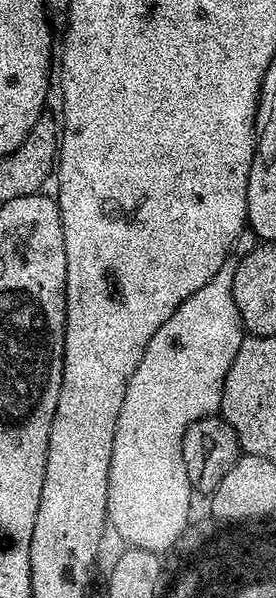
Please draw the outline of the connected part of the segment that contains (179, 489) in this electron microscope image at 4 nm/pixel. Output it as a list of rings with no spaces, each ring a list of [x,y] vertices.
[[[236,257],[226,258],[223,268],[219,268],[219,272],[215,272],[215,276],[211,276],[211,280],[207,284],[203,284],[203,288],[199,288],[199,292],[195,292],[195,296],[187,296],[187,300],[183,300],[183,304],[179,304],[179,308],[175,308],[171,320],[167,320],[167,324],[163,324],[159,328],[159,332],[155,332],[155,336],[151,336],[151,344],[147,344],[147,348],[143,352],[143,360],[139,360],[139,368],[135,368],[135,372],[127,384],[123,408],[119,412],[119,420],[115,428],[115,444],[111,452],[108,525],[112,529],[114,526],[117,529],[118,536],[130,547],[145,550],[155,549],[162,552],[172,551],[172,546],[180,540],[181,533],[184,532],[185,525],[189,522],[189,505],[192,504],[193,498],[195,499],[195,491],[193,485],[189,483],[187,464],[183,464],[183,436],[187,432],[187,428],[191,428],[191,424],[195,424],[201,418],[212,418],[220,411],[223,380],[227,380],[227,372],[231,368],[231,360],[235,360],[235,352],[239,352],[239,344],[247,337],[247,331],[241,325],[239,308],[235,304],[235,292],[233,291],[237,263],[238,259]]]

